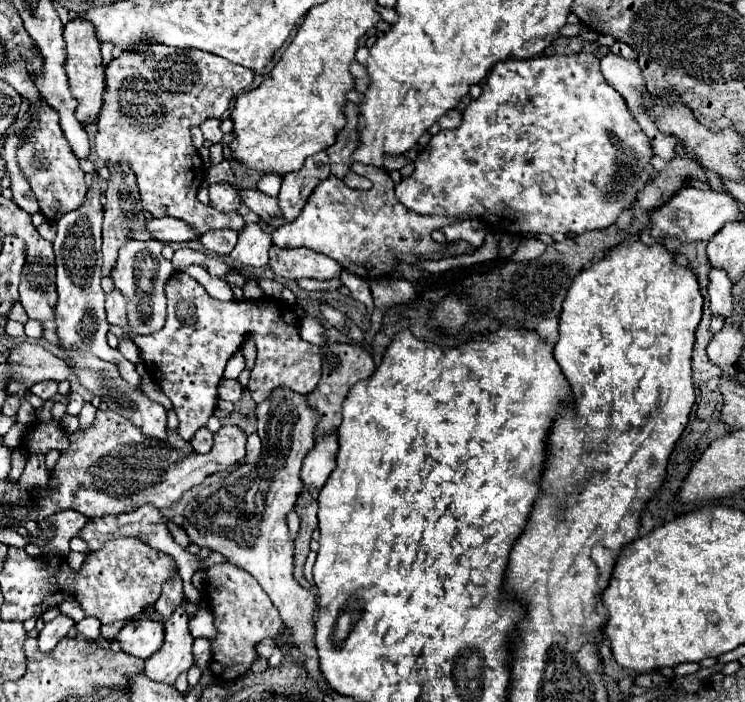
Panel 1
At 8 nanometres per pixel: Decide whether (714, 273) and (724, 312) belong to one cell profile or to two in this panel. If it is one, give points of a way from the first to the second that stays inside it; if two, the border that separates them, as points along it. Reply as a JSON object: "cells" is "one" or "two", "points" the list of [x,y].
{"cells":"one","points":[[724,293]]}

